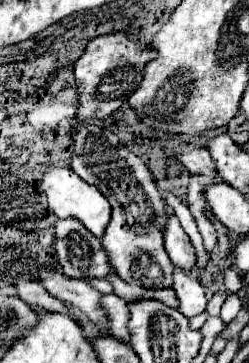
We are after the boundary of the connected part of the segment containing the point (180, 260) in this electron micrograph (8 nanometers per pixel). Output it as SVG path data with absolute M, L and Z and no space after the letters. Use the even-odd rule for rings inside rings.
M168 217L164 245L166 245L166 251L168 251L174 267L182 269L184 273L192 273L192 269L196 265L194 247L192 247L190 237L184 233L184 229L180 227L176 217Z

